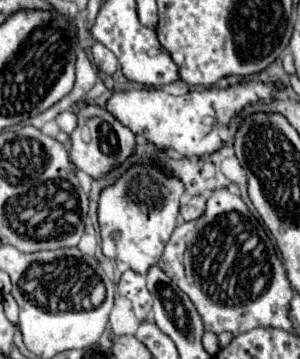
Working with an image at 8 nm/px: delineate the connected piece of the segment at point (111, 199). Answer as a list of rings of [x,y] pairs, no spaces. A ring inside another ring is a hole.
[[[158,162],[132,164],[114,184],[100,192],[98,222],[104,256],[128,264],[138,274],[144,274],[152,264],[158,264],[170,234],[178,226],[182,194],[182,180],[164,174]]]

